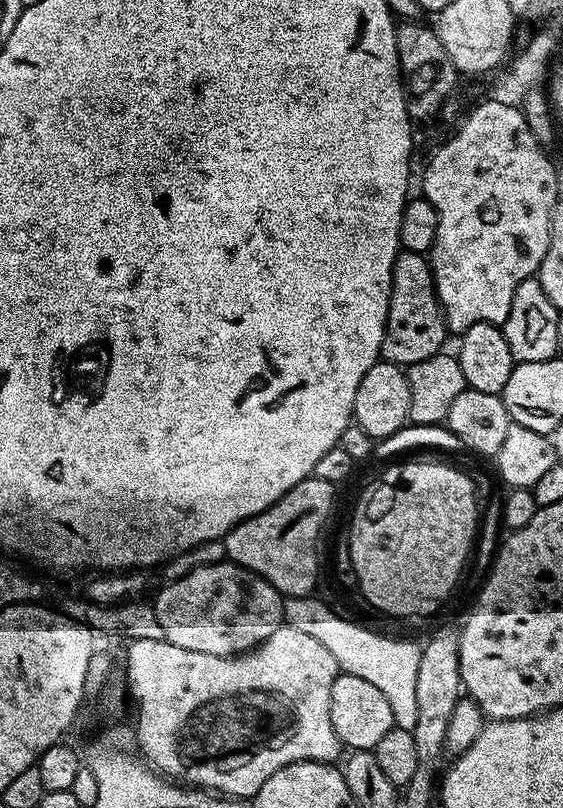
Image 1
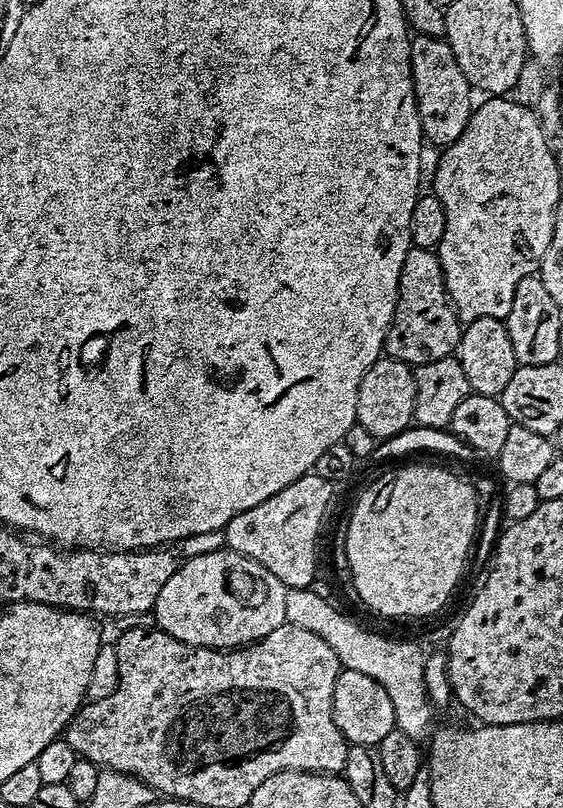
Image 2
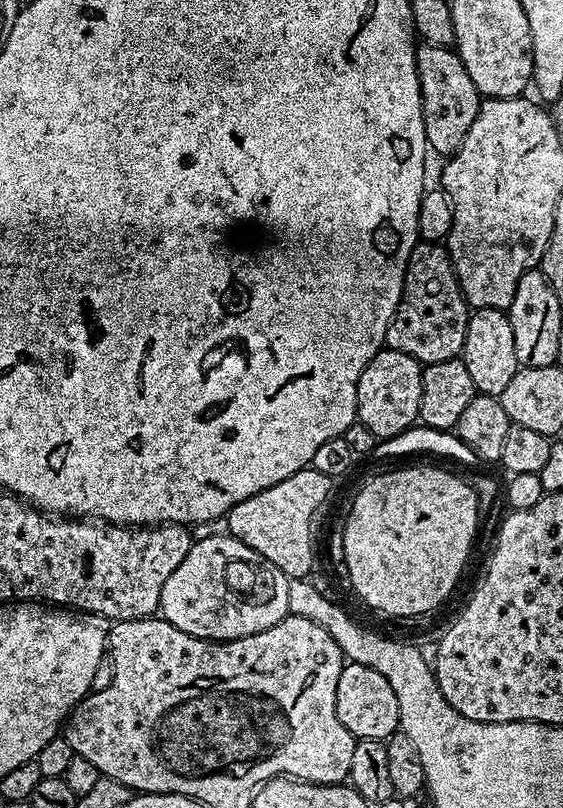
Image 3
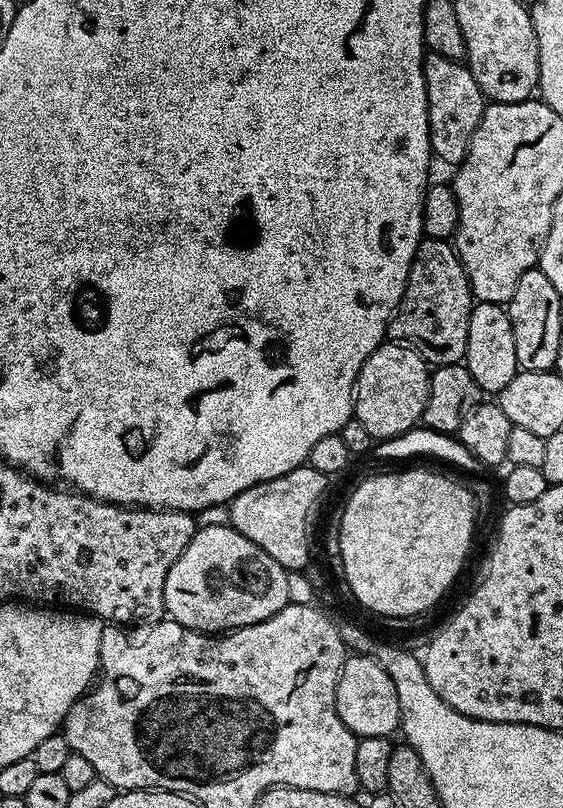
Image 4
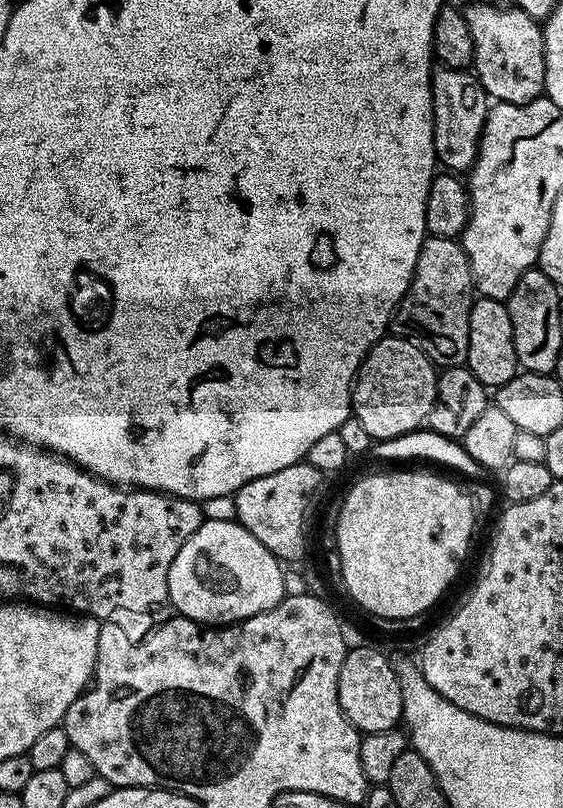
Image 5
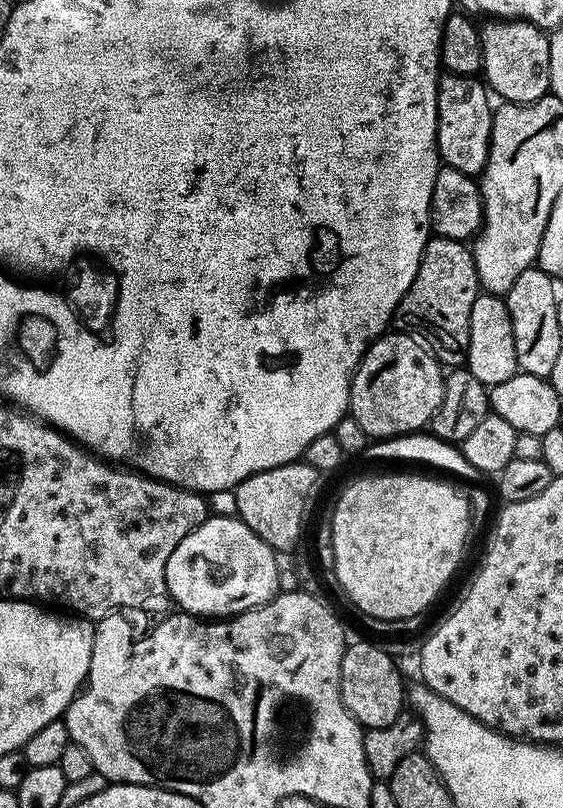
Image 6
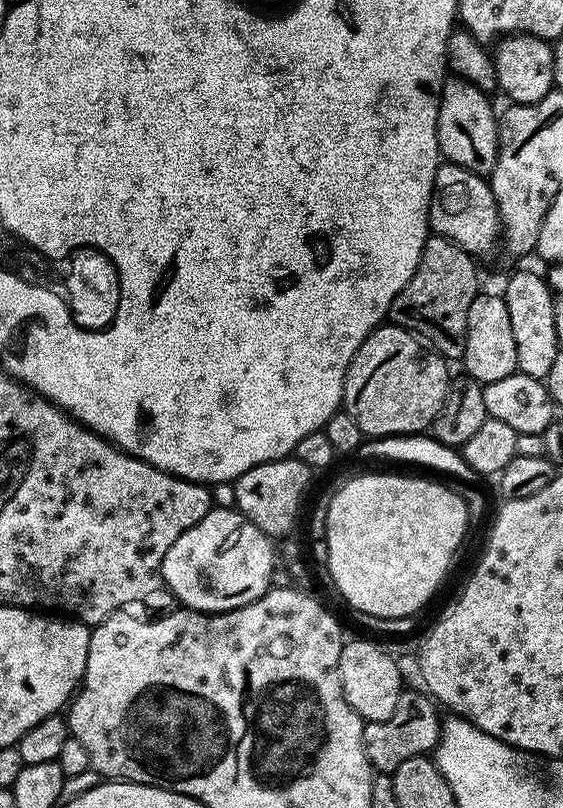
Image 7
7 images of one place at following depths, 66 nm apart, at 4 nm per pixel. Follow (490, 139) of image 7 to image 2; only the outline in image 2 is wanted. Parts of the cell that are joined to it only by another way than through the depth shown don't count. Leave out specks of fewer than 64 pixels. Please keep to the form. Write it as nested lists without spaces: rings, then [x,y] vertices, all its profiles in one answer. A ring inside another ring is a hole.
[[[413,35],[410,46],[410,70],[412,71],[412,85],[414,86],[414,98],[416,109],[420,115],[420,131],[423,139],[432,144],[437,144],[437,149],[443,150],[466,130],[466,126],[472,117],[474,107],[474,89],[468,83],[466,74],[462,74],[462,66],[458,66],[458,58],[454,58],[454,50],[450,50],[447,39],[438,36]]]

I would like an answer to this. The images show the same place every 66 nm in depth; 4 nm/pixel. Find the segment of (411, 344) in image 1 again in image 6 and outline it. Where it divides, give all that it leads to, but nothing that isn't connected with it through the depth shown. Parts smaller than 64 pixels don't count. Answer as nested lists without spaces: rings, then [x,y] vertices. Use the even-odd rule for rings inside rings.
[[[433,235],[424,247],[418,274],[394,313],[394,328],[416,337],[444,366],[460,366],[468,359],[470,310],[481,295],[480,279],[471,247],[463,240]]]

